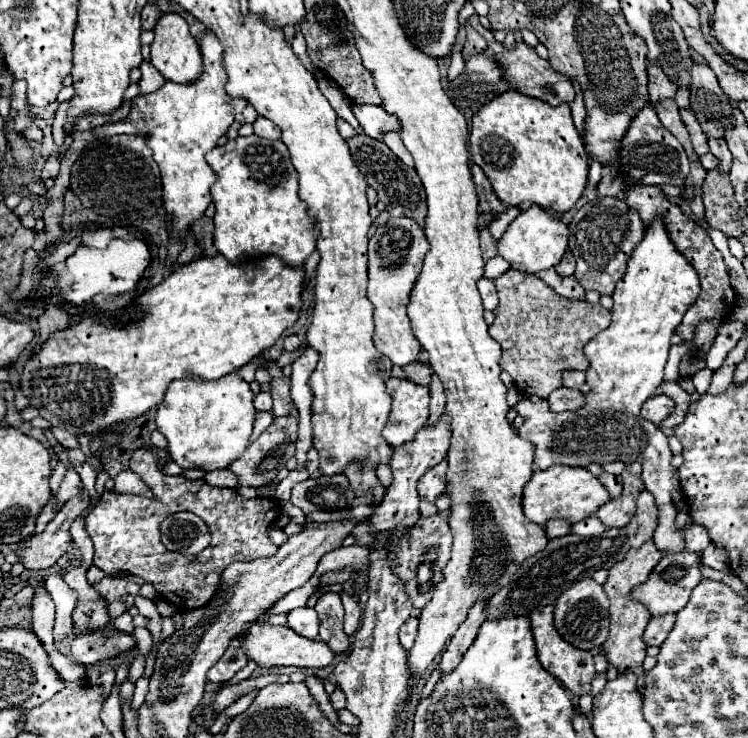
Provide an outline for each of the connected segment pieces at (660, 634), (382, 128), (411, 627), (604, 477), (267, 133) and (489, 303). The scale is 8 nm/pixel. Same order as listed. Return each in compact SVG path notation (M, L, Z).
M669 614L667 618L651 618L645 628L643 642L647 646L661 646L661 642L667 638L673 624L675 624L675 614Z
M353 104L353 114L357 116L361 128L371 138L381 138L387 130L401 132L401 122L393 114L387 114L383 106L357 106Z
M411 616L399 630L399 638L403 642L403 648L409 650L417 638L417 626L419 626L419 618L417 616Z
M603 472L603 474L599 476L599 482L609 490L611 498L619 498L619 496L621 496L621 490L623 490L621 476L615 476L615 474L607 474L607 472Z
M257 116L257 120L253 122L253 126L255 126L255 134L257 136L263 136L263 138L269 138L269 140L279 140L279 128L271 122L271 120L267 120L267 118L263 118L263 116Z
M479 278L477 280L477 288L479 288L479 294L483 298L485 310L495 310L495 306L497 306L499 300L497 300L497 290L495 290L493 282L489 278Z

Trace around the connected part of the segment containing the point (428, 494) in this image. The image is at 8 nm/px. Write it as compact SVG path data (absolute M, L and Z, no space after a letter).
M441 460L437 466L427 470L423 478L419 478L419 496L435 502L443 494L443 474L447 472L447 460Z

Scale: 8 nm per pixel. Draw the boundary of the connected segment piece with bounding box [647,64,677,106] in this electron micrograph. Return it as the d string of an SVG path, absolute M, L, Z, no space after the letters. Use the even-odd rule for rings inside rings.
M647 64L647 72L649 72L649 100L653 106L657 106L661 100L675 96L677 88L669 82L663 70L659 70L659 66Z

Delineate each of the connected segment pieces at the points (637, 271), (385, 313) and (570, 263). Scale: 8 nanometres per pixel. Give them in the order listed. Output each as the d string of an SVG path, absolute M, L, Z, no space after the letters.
M657 218L645 232L645 238L635 246L631 262L627 264L625 276L617 282L613 292L613 308L611 308L611 326L597 334L587 346L585 346L585 358L589 360L587 368L587 380L585 384L591 388L585 394L585 404L579 410L567 410L567 412L551 412L545 400L537 396L525 396L515 410L525 418L525 424L521 426L521 436L529 440L535 446L535 466L539 470L547 470L553 464L565 464L565 466L579 466L587 468L587 464L607 464L607 462L639 462L643 466L641 478L645 482L645 488L653 494L655 504L659 508L659 520L657 530L653 534L653 542L659 550L673 550L679 552L683 548L683 536L675 528L675 508L671 494L673 490L679 490L679 478L677 470L671 466L671 450L667 444L667 436L659 430L657 424L645 420L639 412L643 402L655 394L657 386L663 382L663 368L667 362L671 336L675 332L675 326L679 326L683 314L687 308L695 302L699 296L699 276L689 266L689 262L675 250L671 240L667 238L663 222Z
M391 218L387 224L379 226L373 234L373 238L369 240L369 288L367 288L367 298L373 302L375 306L375 334L373 334L373 342L375 348L385 354L393 364L397 366L405 366L417 360L421 346L419 340L413 336L413 330L409 326L409 318L407 318L407 304L409 304L409 294L413 290L415 280L419 278L421 266L423 266L423 256L427 252L427 238L423 238L423 228L417 226L417 222L413 222L411 218Z
M567 252L563 258L561 258L561 262L559 262L559 266L555 266L555 270L557 270L557 274L559 276L573 276L573 272L575 272L575 258L571 258L571 254Z

